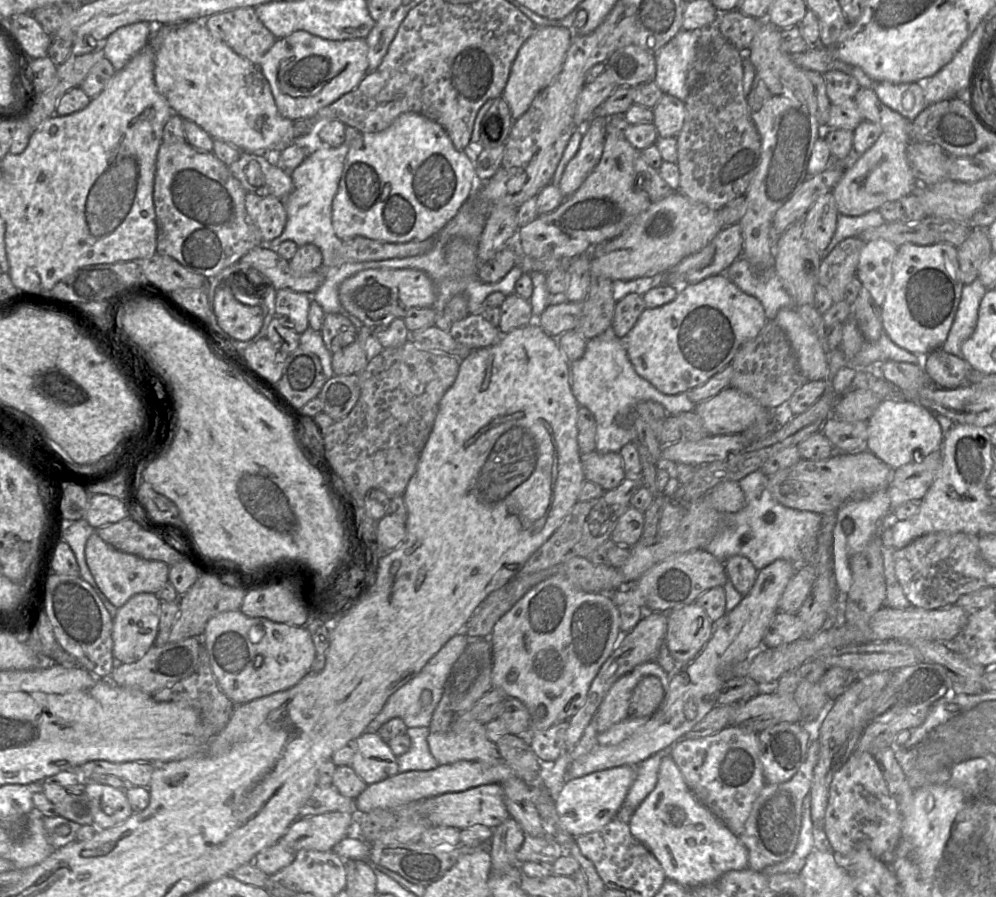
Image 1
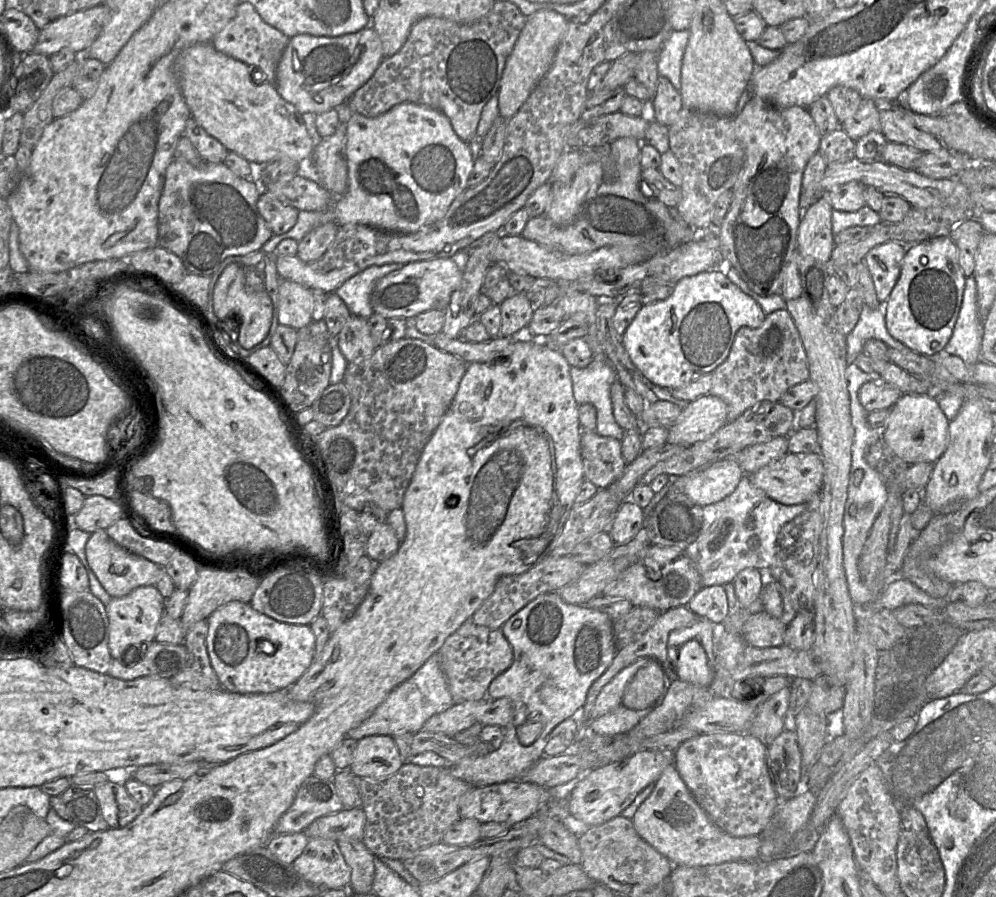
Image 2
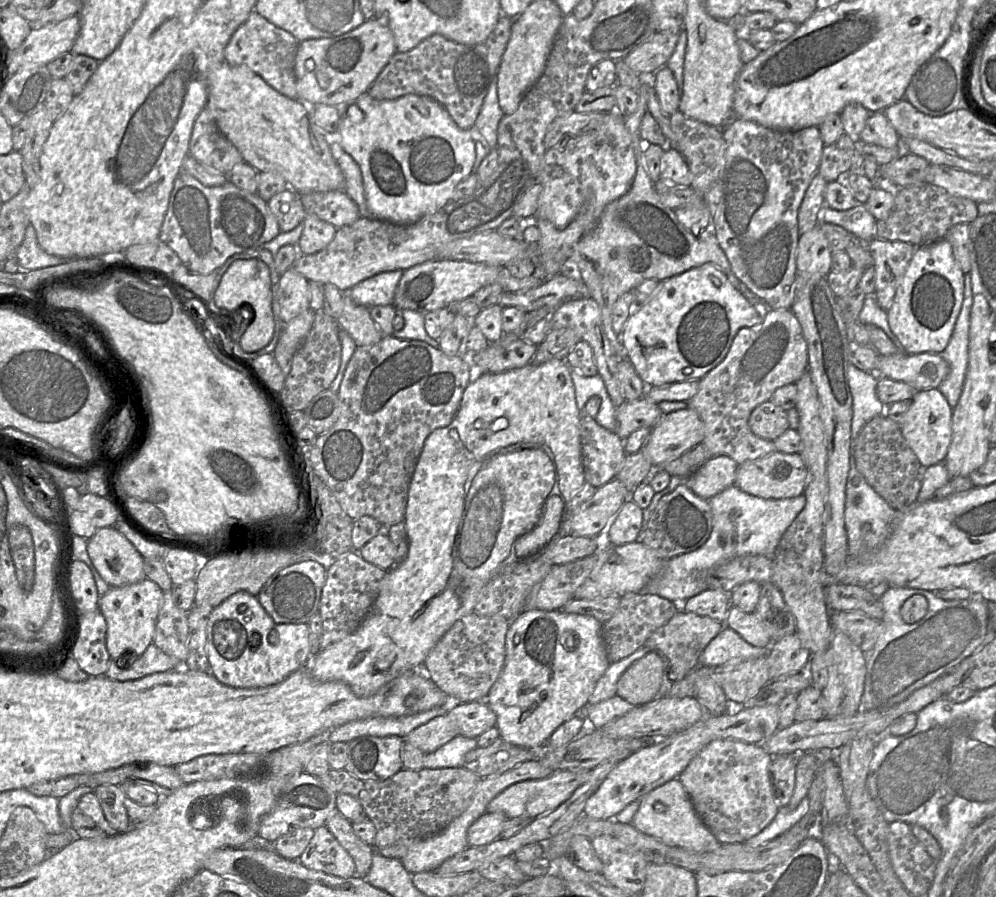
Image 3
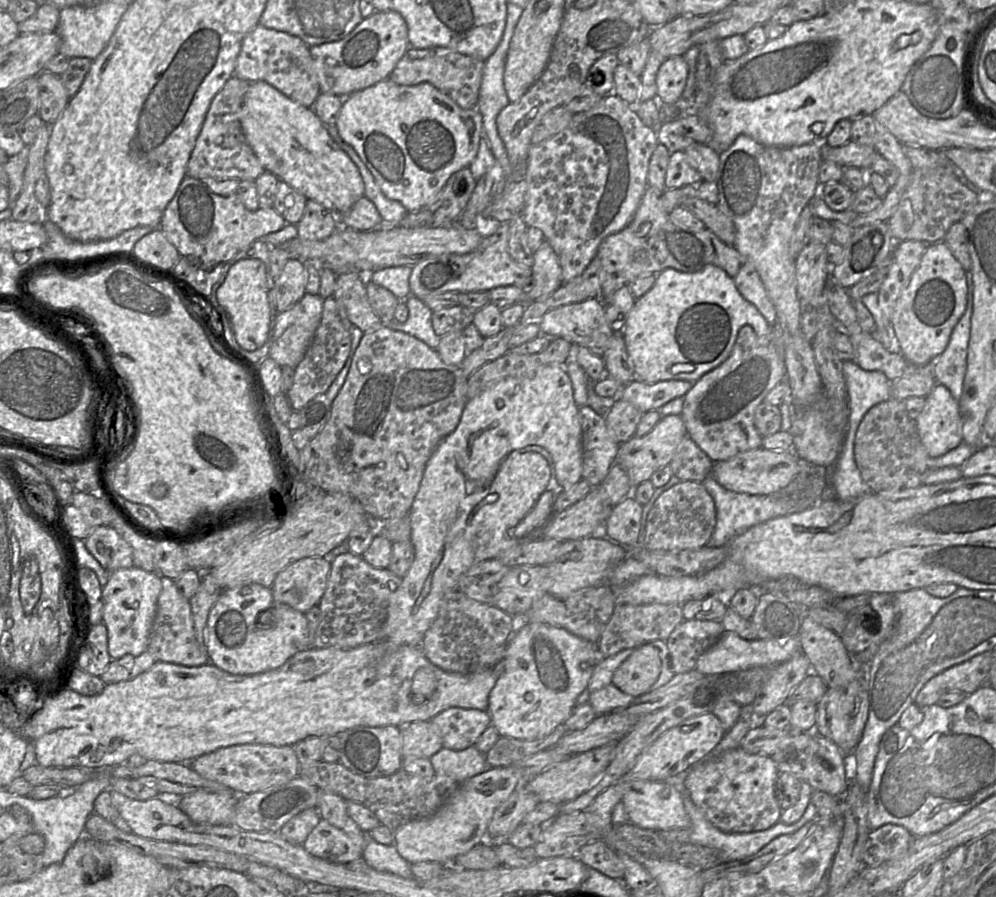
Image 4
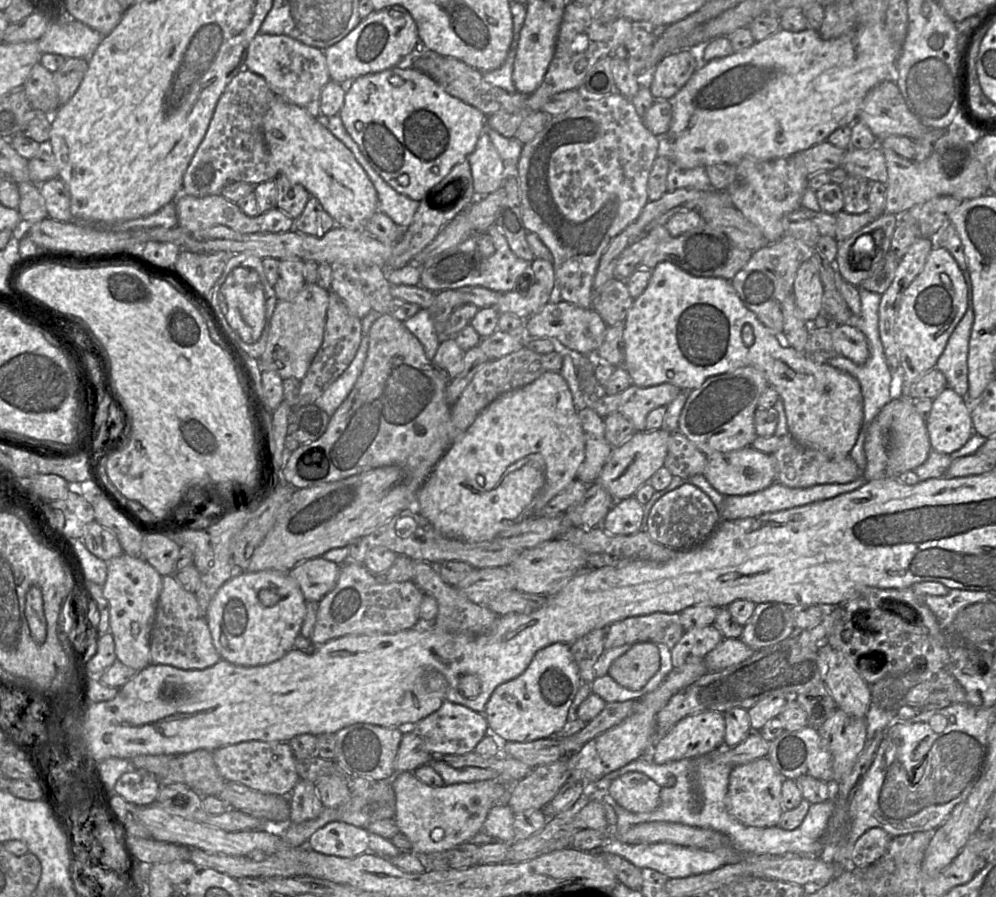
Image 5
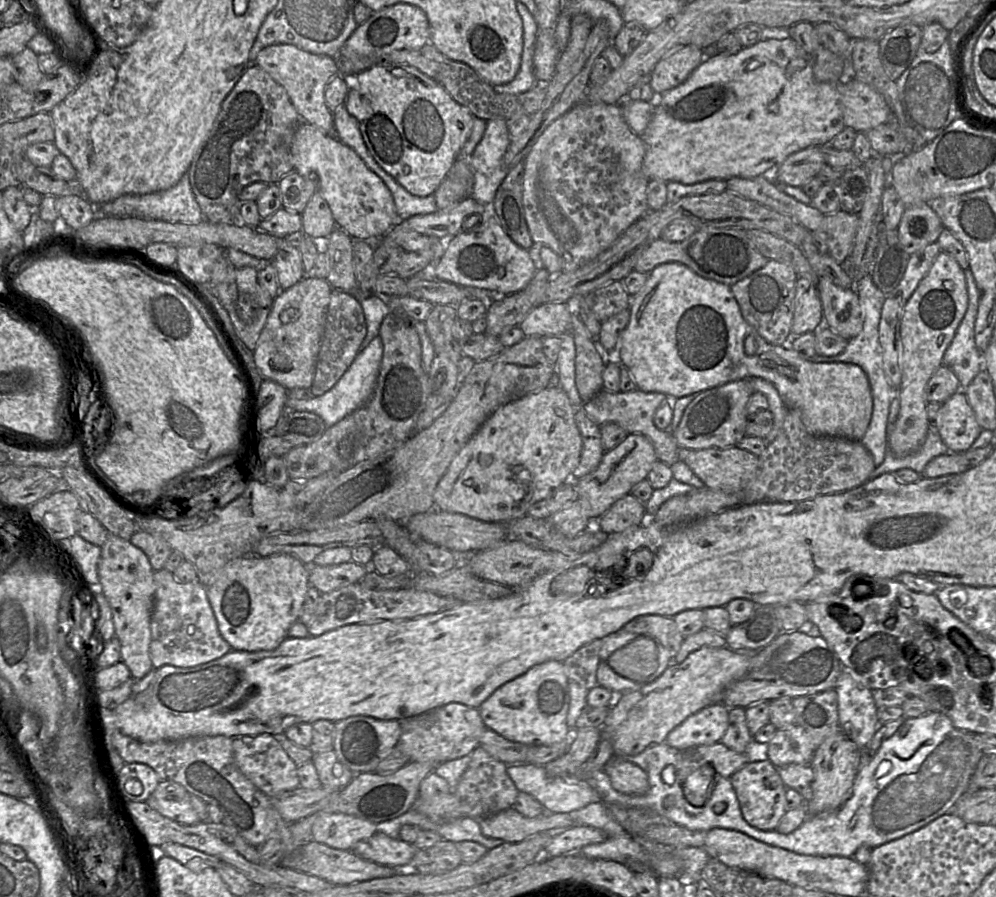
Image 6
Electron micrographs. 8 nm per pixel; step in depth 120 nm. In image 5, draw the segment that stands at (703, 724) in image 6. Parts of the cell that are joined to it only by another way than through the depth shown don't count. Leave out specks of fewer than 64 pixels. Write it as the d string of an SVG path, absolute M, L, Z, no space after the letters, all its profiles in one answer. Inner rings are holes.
M707 711L686 716L662 738L651 746L646 754L655 764L701 757L715 751L723 745L725 735L724 715L716 711Z

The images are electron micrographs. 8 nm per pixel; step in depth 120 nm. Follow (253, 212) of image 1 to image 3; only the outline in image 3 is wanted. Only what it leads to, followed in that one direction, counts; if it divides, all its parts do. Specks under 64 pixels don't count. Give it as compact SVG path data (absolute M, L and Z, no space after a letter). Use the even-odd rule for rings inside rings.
M291 188L273 195L267 206L275 216L281 232L289 232L304 221L306 211L299 194Z

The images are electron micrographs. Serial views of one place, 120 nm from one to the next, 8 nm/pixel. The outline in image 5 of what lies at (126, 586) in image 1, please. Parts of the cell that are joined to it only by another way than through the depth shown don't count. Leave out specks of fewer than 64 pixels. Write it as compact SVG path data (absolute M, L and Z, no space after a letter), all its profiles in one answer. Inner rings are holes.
M95 520L85 526L82 540L93 555L106 562L123 554L122 546L115 534Z

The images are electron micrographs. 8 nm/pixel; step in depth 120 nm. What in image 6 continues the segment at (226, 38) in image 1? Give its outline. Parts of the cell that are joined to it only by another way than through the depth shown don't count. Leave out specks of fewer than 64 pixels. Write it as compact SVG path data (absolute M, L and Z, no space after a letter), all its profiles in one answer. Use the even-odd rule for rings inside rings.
M273 44L263 48L258 53L254 64L266 71L284 87L301 121L334 134L333 112L325 102L325 88L338 73L336 58L313 54L292 44Z

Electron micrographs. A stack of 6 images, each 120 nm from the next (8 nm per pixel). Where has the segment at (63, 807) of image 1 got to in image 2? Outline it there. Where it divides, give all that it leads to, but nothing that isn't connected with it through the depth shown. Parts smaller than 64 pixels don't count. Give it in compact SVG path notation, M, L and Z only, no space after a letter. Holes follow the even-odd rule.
M71 785L60 797L70 814L71 822L76 826L84 827L89 832L110 828L102 816L99 802L92 789Z

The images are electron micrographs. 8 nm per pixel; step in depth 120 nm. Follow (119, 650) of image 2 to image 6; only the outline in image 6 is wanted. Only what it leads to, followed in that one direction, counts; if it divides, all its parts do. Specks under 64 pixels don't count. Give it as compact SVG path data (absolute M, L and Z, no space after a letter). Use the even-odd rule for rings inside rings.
M109 534L101 547L98 562L100 590L111 607L115 637L121 643L121 660L129 668L132 679L140 680L154 669L150 656L151 618L154 606L155 571L147 555L130 540Z

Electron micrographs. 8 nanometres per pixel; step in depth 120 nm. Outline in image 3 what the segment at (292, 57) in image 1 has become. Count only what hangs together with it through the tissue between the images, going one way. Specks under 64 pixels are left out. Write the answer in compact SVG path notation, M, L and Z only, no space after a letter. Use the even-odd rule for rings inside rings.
M376 18L365 20L340 36L304 40L299 43L295 58L298 99L311 107L353 102L367 92L396 52L391 30Z

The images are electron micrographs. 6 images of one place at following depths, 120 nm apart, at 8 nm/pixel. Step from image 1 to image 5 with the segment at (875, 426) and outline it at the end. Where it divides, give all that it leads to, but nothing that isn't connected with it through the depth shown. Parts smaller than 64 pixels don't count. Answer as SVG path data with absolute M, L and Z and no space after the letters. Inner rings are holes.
M946 387L933 399L926 426L932 450L950 455L962 448L974 433L966 397Z

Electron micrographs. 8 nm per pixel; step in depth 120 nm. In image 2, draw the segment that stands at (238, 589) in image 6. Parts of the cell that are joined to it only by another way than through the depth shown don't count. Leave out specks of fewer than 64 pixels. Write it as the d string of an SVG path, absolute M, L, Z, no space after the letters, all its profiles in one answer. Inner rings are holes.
M226 603L207 621L207 651L212 668L227 691L264 694L288 690L314 660L315 636L309 625L279 622L256 611L249 603Z

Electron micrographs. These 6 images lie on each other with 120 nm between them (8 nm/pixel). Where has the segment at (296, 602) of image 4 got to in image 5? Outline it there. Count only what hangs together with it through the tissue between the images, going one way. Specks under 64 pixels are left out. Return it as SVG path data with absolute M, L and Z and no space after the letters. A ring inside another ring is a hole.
M317 557L297 564L287 573L298 583L306 601L319 602L336 586L340 565Z

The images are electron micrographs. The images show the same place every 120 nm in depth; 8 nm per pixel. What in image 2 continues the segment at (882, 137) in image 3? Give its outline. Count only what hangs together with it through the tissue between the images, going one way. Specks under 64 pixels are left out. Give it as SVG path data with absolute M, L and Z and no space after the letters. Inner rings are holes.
M863 98L857 112L842 122L840 128L855 142L871 131L881 132L879 109L874 101Z

